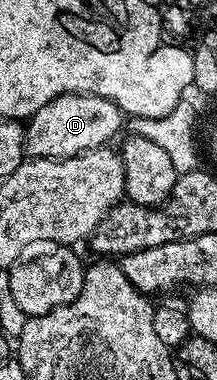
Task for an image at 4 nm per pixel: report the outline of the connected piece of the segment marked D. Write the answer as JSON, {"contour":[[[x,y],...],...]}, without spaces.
{"contour":[[[63,95],[54,97],[46,105],[38,109],[32,118],[27,120],[24,135],[24,149],[34,159],[69,159],[75,155],[81,155],[87,151],[93,151],[99,147],[111,144],[112,138],[122,131],[125,126],[126,116],[120,110],[120,106],[101,95]]]}

